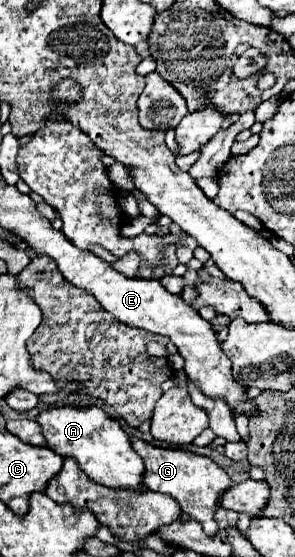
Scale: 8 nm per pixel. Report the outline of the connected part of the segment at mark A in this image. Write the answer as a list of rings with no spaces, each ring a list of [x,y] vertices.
[[[51,407],[41,411],[37,423],[43,429],[47,447],[61,457],[73,459],[79,469],[95,483],[111,489],[143,489],[143,459],[133,451],[129,435],[121,425],[105,415],[99,407],[75,409],[75,407]]]

